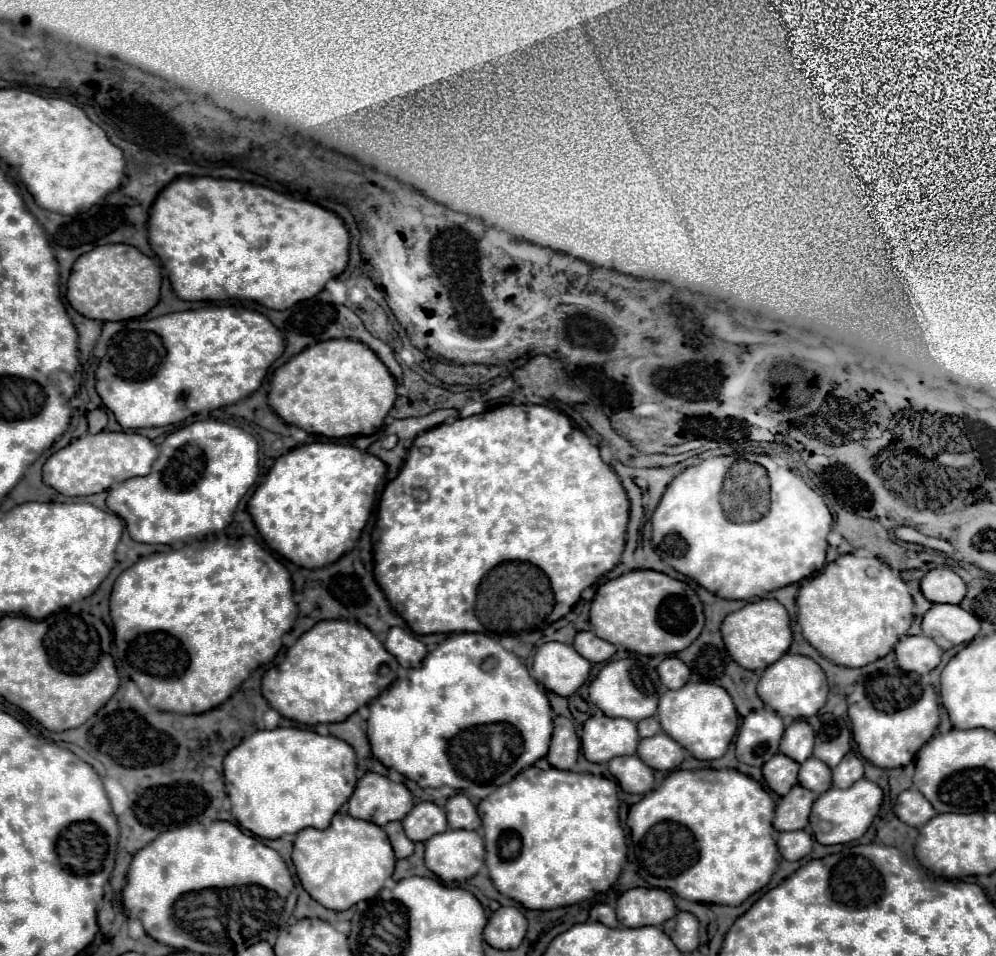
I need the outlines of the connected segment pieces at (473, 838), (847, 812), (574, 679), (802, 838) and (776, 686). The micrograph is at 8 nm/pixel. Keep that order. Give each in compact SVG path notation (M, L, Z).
M444 831L426 841L426 867L442 881L464 883L484 865L484 839L476 831Z
M864 777L848 789L832 787L824 795L820 795L812 807L812 819L810 819L812 833L814 833L816 841L822 845L856 841L868 831L880 805L882 805L882 789Z
M544 643L534 655L532 677L556 695L570 697L586 683L590 663L566 643Z
M808 831L778 833L778 849L786 861L798 861L812 851L812 837Z
M786 653L776 663L764 669L756 691L758 691L758 697L768 707L772 707L780 717L802 719L802 717L816 715L824 707L828 697L828 681L820 665L816 665L810 657Z

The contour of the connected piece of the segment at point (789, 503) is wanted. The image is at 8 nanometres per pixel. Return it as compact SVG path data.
M764 455L764 467L770 479L770 511L766 517L754 523L732 523L726 519L720 505L720 489L728 465L728 457L712 457L688 467L678 477L674 477L652 515L652 545L656 553L678 573L694 579L704 589L722 599L750 601L768 591L798 583L812 573L821 571L826 565L827 537L832 527L832 515L822 497L812 491L800 475L796 475L788 467L778 467L770 457Z

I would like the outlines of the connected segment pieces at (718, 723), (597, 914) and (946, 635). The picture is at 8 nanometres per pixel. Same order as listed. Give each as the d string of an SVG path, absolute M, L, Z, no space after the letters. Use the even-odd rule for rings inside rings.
M686 683L676 691L666 691L658 701L658 721L662 731L676 739L700 761L720 759L738 729L738 713L726 689L714 683Z
M598 903L590 909L590 919L592 921L600 921L608 927L618 927L618 919L616 919L616 913L610 905L604 905L604 903Z
M934 603L922 621L922 633L942 649L970 643L978 635L978 631L978 619L964 611L960 605Z

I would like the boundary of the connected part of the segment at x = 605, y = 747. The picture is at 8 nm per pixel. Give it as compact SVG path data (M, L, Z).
M592 715L584 723L582 753L590 763L606 763L618 755L634 755L638 747L634 721L606 715Z

